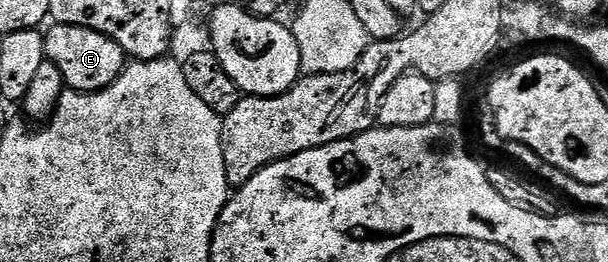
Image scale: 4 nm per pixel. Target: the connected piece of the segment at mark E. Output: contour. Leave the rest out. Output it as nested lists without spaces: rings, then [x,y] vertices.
[[[51,24],[49,28],[50,30],[45,30],[44,33],[46,38],[46,59],[56,63],[56,67],[60,67],[60,75],[64,75],[67,90],[75,93],[98,93],[110,86],[122,74],[122,70],[128,64],[126,52],[122,50],[120,43],[116,43],[108,35],[84,27],[72,27],[71,25]]]

